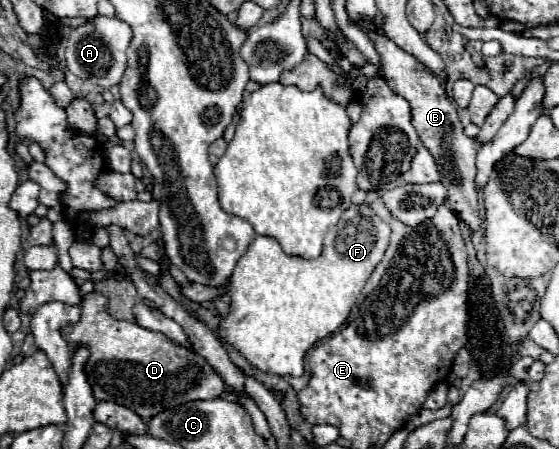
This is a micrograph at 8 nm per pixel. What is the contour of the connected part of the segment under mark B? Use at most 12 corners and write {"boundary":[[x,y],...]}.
{"boundary":[[381,31],[367,37],[433,153],[447,205],[483,227],[479,145],[445,87]]}

